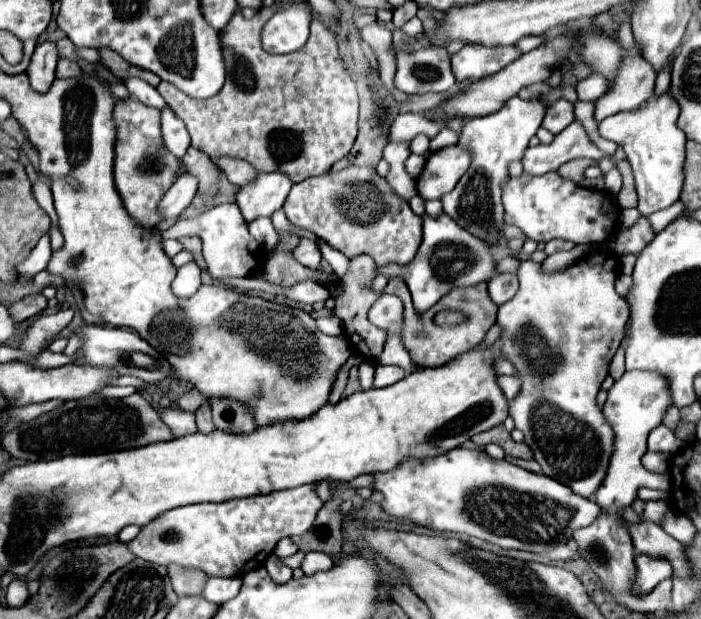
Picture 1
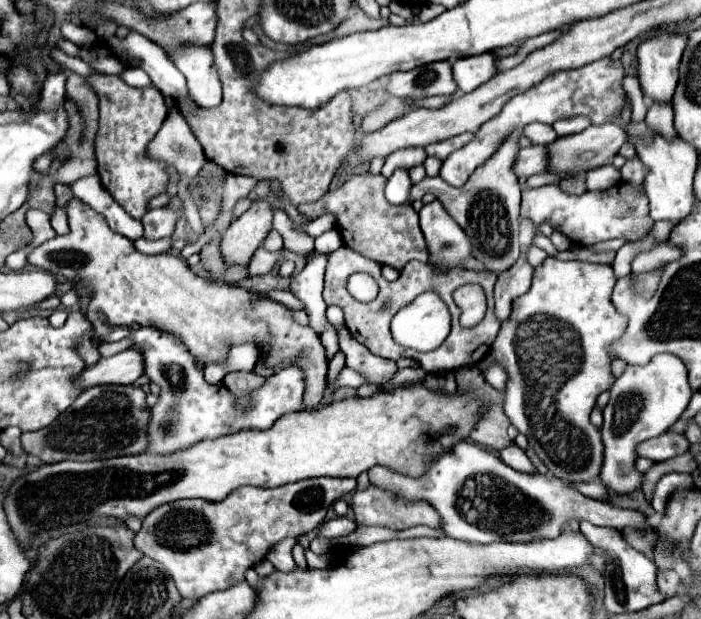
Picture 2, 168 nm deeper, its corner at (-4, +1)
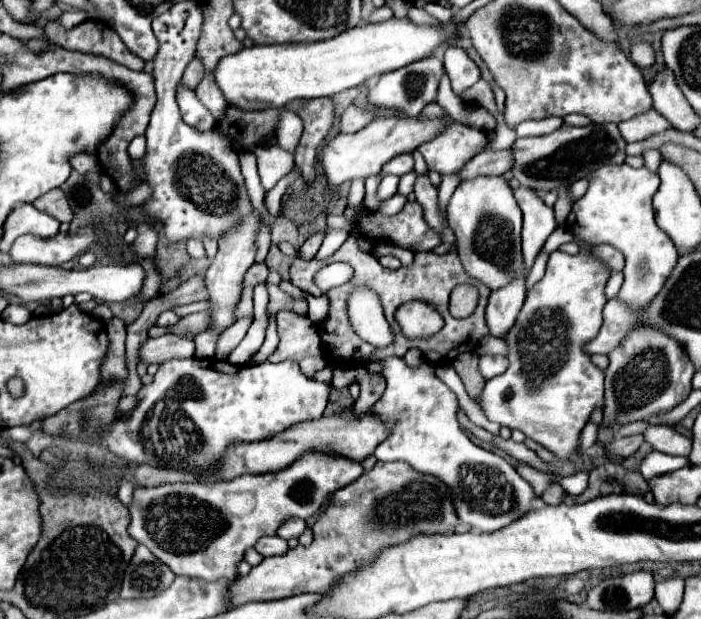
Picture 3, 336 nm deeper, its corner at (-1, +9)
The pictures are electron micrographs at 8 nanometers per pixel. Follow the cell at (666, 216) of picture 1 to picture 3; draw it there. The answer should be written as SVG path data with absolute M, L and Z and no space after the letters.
M652 108L640 116L634 116L632 120L620 122L618 128L620 128L620 134L626 142L638 142L638 140L646 140L652 134L660 134L660 132L670 130L672 124L668 124L668 120L664 120L664 116L660 116Z

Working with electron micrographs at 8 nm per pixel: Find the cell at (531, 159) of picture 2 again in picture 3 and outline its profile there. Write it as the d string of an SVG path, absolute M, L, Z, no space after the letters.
M486 148L464 164L464 168L460 170L460 178L466 180L472 176L500 176L512 170L512 164L514 164L512 148L506 148L506 150Z

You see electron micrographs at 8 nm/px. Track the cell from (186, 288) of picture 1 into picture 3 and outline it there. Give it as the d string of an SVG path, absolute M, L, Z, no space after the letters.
M190 238L190 240L186 242L186 250L188 250L188 256L192 256L192 258L204 258L204 256L206 256L200 238Z

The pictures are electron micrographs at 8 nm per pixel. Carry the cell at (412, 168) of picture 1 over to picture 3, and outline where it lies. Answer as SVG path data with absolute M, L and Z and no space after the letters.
M408 172L408 174L404 174L404 176L400 178L400 184L398 184L400 194L408 196L408 194L412 192L412 188L414 188L414 180L416 180L416 172Z

